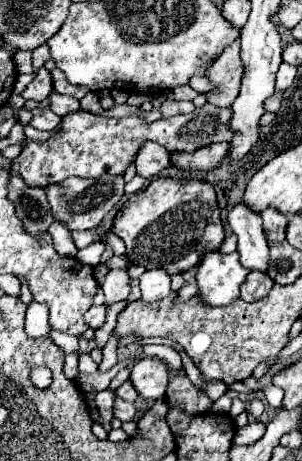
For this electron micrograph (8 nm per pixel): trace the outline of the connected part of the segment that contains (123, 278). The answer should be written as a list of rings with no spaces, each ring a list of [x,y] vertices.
[[[111,270],[103,284],[101,284],[101,290],[105,292],[105,306],[111,306],[119,300],[127,300],[129,296],[129,274],[127,270]]]

